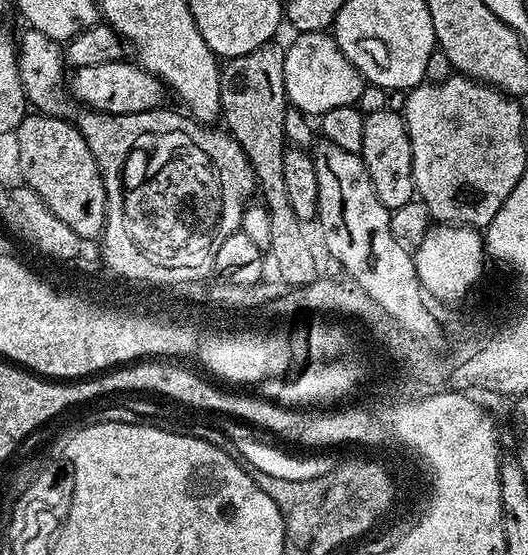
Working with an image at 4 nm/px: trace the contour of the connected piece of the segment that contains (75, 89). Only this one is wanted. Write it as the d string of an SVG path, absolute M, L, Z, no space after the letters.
M134 61L106 62L105 64L89 64L80 66L70 75L69 90L76 103L82 104L88 110L101 110L105 114L140 114L146 110L158 110L164 105L165 87L162 80L153 76Z

